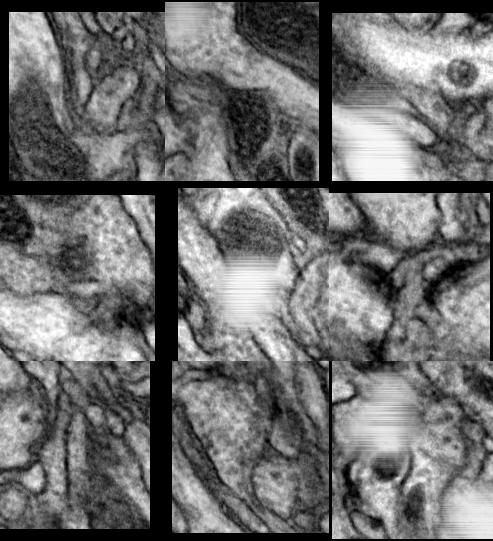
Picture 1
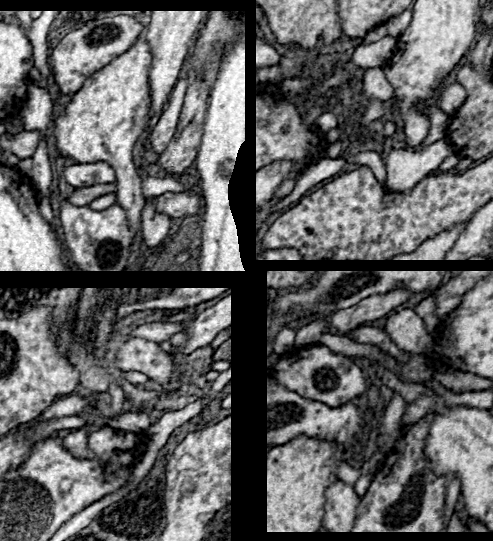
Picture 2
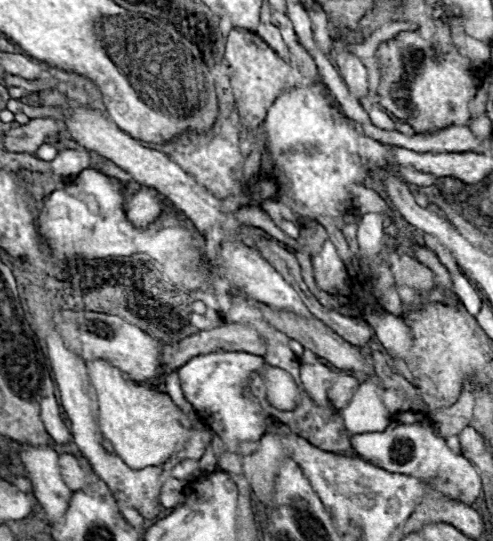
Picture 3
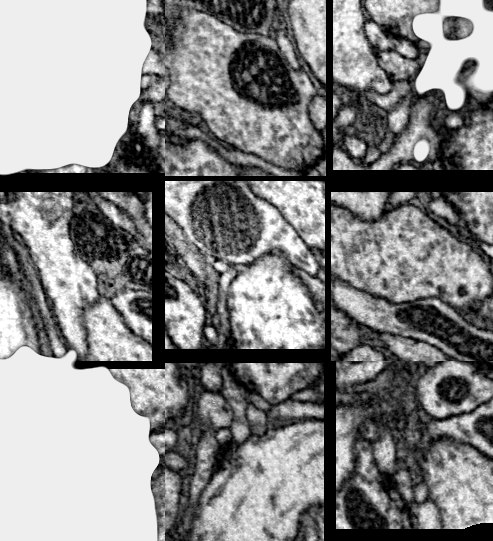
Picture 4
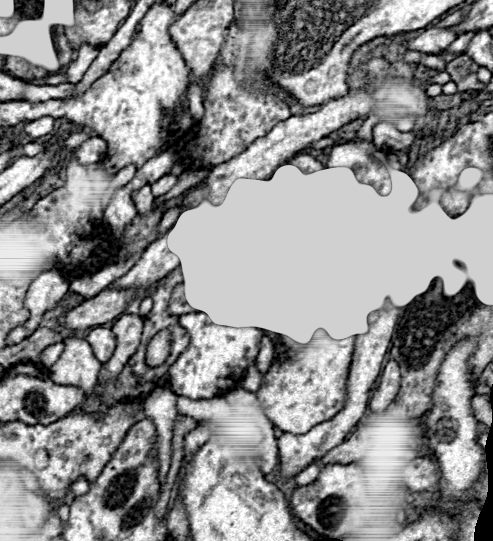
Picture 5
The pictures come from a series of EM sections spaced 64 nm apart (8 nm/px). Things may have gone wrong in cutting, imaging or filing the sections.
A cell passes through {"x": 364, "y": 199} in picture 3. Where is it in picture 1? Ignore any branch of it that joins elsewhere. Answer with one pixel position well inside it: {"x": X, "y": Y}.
{"x": 124, "y": 362}

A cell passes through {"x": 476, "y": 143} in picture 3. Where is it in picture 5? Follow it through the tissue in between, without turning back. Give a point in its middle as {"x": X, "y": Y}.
{"x": 0, "y": 87}

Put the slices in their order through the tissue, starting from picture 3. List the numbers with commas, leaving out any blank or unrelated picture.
3, 5, 1, 2, 4

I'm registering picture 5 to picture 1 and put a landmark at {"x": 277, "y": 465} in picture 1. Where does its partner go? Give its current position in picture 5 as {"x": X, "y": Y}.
{"x": 14, "y": 288}

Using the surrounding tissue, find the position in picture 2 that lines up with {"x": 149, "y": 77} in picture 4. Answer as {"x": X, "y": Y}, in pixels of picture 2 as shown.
{"x": 116, "y": 370}

